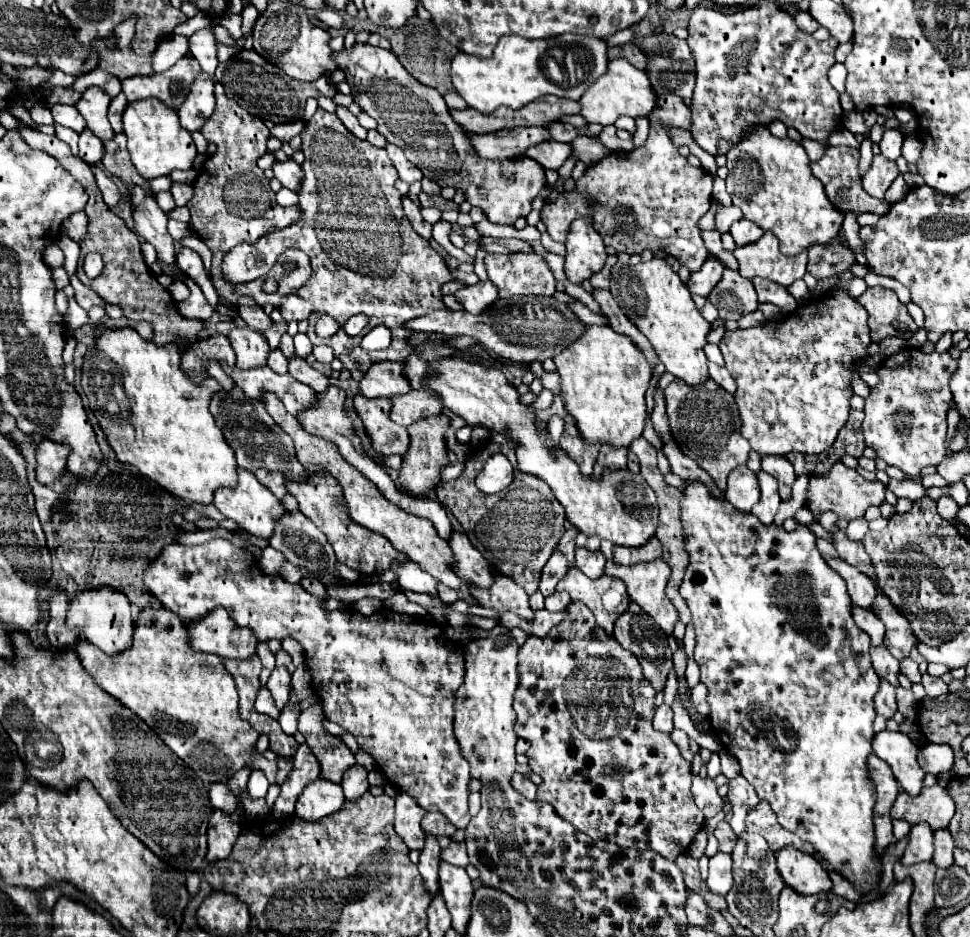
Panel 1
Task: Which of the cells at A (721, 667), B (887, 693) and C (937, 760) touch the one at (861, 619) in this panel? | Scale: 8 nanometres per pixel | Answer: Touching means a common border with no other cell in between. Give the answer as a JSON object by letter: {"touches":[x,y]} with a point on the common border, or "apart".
{"A":{"touches":[857,625]},"B":"apart","C":"apart"}

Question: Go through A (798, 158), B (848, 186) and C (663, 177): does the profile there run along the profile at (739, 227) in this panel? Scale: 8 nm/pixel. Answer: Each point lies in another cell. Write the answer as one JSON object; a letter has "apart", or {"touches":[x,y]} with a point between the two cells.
{"A":{"touches":[754,223]},"B":"apart","C":"apart"}

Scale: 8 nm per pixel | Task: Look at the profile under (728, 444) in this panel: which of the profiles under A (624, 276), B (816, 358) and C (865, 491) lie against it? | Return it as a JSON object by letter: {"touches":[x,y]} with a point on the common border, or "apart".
{"A":{"touches":[690,383]},"B":{"touches":[741,423]},"C":"apart"}

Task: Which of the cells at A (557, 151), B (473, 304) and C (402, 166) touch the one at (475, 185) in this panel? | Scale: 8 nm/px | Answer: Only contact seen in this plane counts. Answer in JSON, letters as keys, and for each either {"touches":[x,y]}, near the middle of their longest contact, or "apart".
{"A":{"touches":[535,161]},"B":"apart","C":{"touches":[407,157]}}

